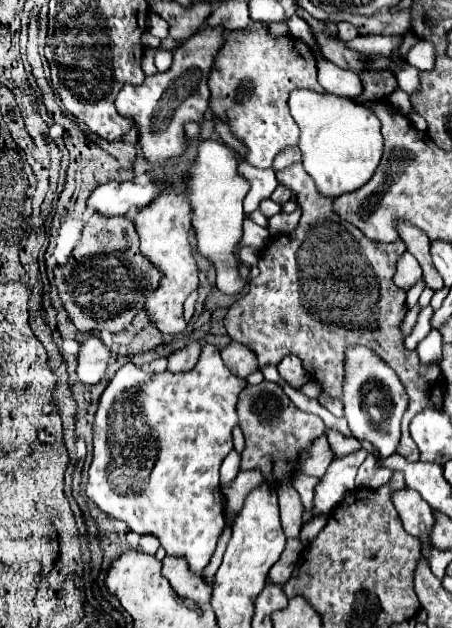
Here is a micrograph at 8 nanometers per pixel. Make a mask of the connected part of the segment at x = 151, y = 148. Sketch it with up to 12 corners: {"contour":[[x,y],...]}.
{"contour":[[204,26],[116,110],[154,166],[186,152],[208,110],[224,28]]}

